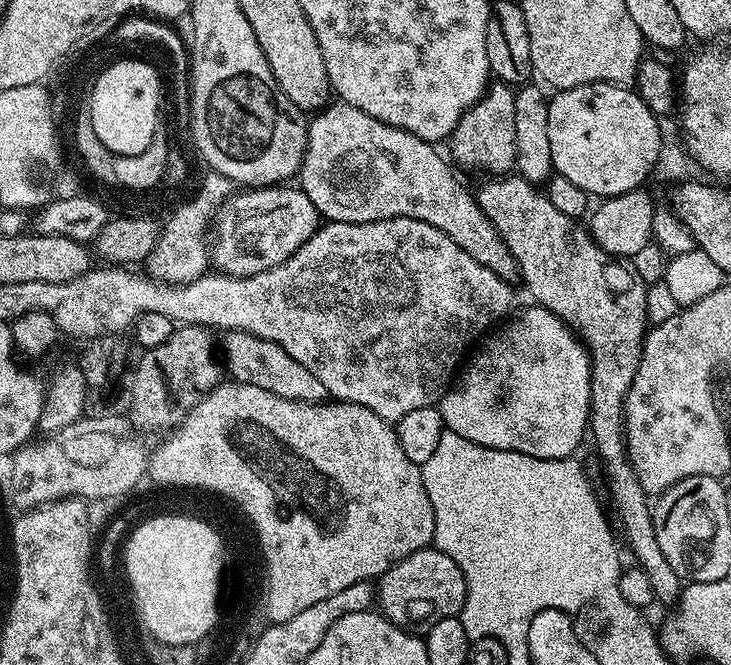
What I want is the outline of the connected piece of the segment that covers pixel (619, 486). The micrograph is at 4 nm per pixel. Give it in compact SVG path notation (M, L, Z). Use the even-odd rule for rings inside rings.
M505 174L503 176L485 179L485 181L486 181L485 184L482 185L480 189L478 190L475 189L474 195L476 201L478 202L478 206L480 207L480 209L482 209L482 211L486 214L486 218L490 218L490 222L494 222L494 226L498 230L498 234L502 234L502 242L506 242L506 246L510 250L510 254L514 254L514 258L516 259L516 265L518 266L518 270L520 271L519 279L521 281L524 280L525 286L528 287L529 294L532 295L534 299L536 299L533 301L535 301L535 303L539 305L539 307L545 308L546 310L550 310L552 313L554 313L555 316L557 316L558 318L562 318L565 324L567 324L568 327L571 328L572 331L575 332L576 335L579 336L580 339L584 341L584 347L587 348L588 350L588 357L590 358L590 362L592 363L592 377L590 378L590 410L588 411L588 426L590 429L590 436L593 436L593 438L596 439L596 452L598 455L600 455L601 462L604 463L604 476L606 479L608 479L608 496L610 499L612 499L612 508L614 511L616 511L617 522L620 523L620 530L618 526L619 535L622 537L622 540L623 540L622 535L624 535L624 540L626 543L628 543L628 548L630 551L632 551L633 558L636 559L633 561L635 561L635 563L639 566L639 568L644 571L644 573L646 574L646 578L650 578L650 586L652 587L653 597L655 597L657 601L659 600L672 600L672 602L679 601L680 594L682 591L682 578L681 576L678 575L678 573L676 573L676 571L674 570L674 566L670 566L670 562L666 562L666 554L662 554L662 546L658 546L658 538L654 534L654 522L652 521L653 505L650 503L649 493L645 492L642 484L638 482L638 476L634 474L634 470L632 469L632 463L629 462L628 460L628 447L624 444L624 399L626 398L626 394L628 393L628 387L632 384L632 379L634 378L634 374L636 373L636 370L638 368L640 355L642 354L642 350L644 349L644 337L650 327L650 323L647 316L647 292L648 292L649 285L644 282L641 273L638 271L638 268L635 263L629 262L627 259L618 256L612 256L608 252L603 252L603 250L601 250L601 248L598 245L596 245L596 240L594 237L592 237L591 231L589 231L589 229L585 227L585 225L583 228L583 226L580 225L581 221L579 219L567 216L566 214L562 214L562 210L557 210L557 208L554 207L553 204L551 204L548 195L546 195L543 191L541 191L541 189L540 192L538 189L536 189L539 187L537 187L537 185L533 183L533 181L526 180L524 179L523 176L519 174Z

